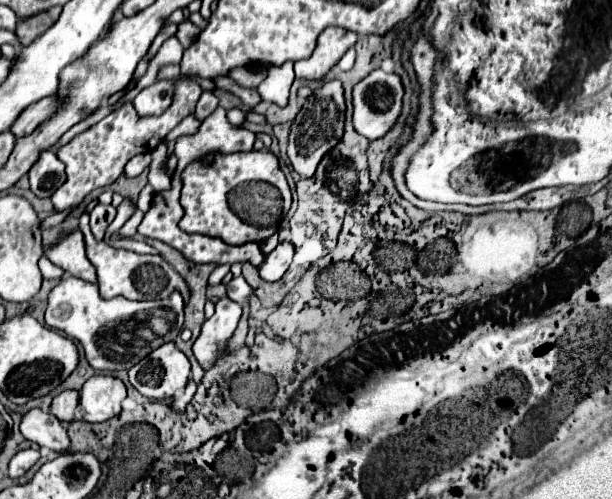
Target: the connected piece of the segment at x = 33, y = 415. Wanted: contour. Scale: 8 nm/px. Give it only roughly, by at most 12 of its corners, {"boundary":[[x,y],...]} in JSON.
{"boundary":[[38,408],[24,414],[26,440],[64,454],[70,436],[62,422]]}

